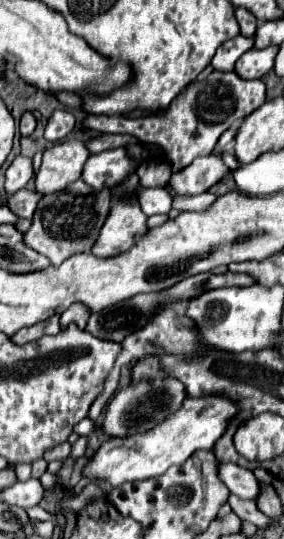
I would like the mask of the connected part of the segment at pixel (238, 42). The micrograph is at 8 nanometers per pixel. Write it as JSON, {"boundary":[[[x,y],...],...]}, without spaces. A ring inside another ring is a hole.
{"boundary":[[[239,34],[239,36],[235,36],[235,38],[223,42],[223,44],[217,48],[217,52],[215,52],[213,60],[211,60],[211,66],[213,66],[215,70],[231,72],[233,66],[235,66],[235,62],[239,60],[239,56],[245,54],[247,50],[251,50],[251,48],[253,48],[253,38],[245,38],[245,36]]]}

